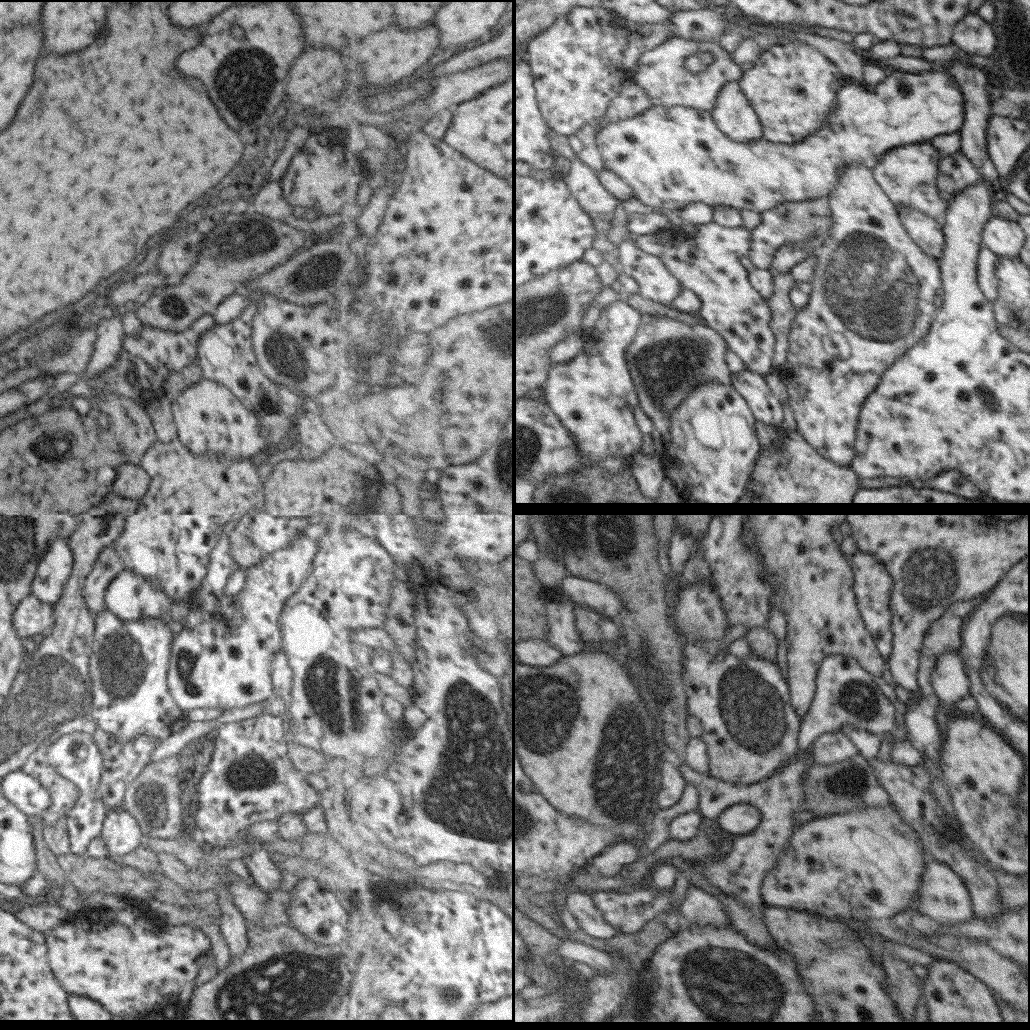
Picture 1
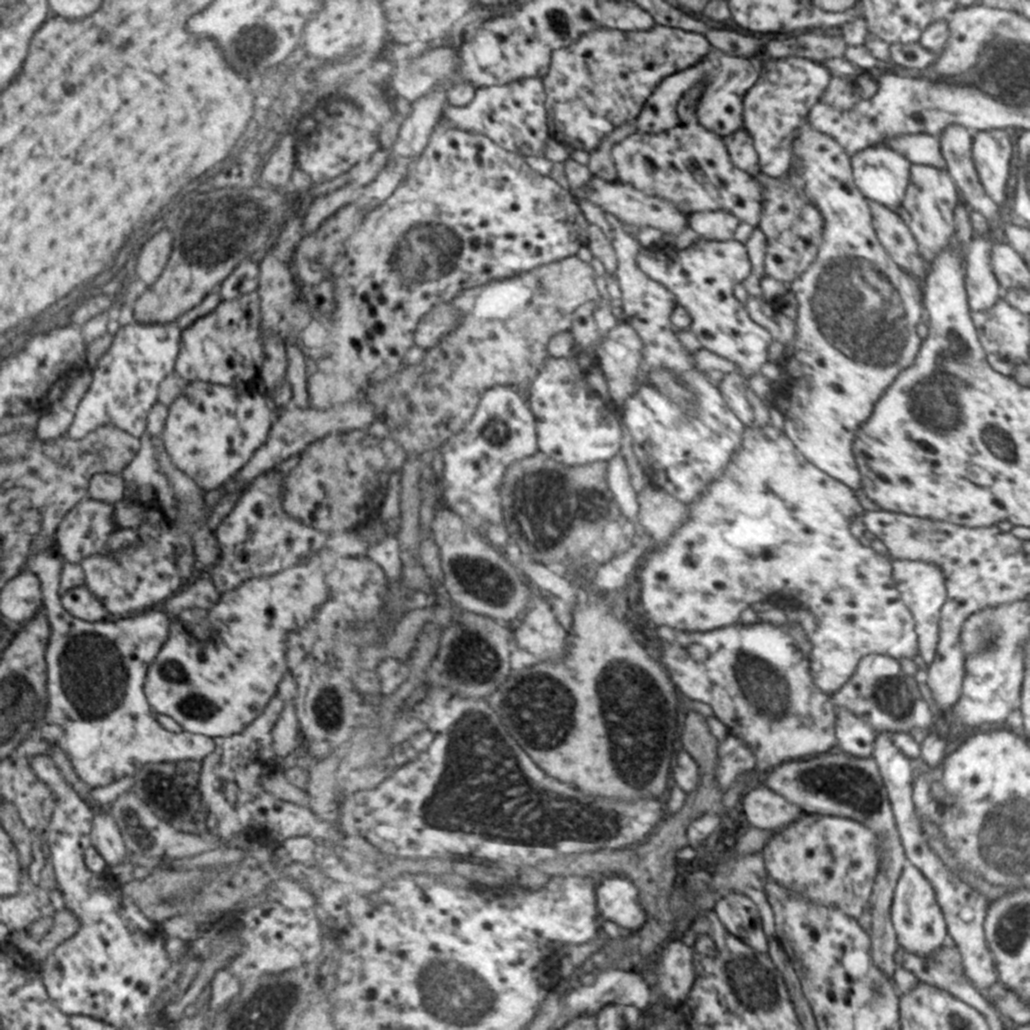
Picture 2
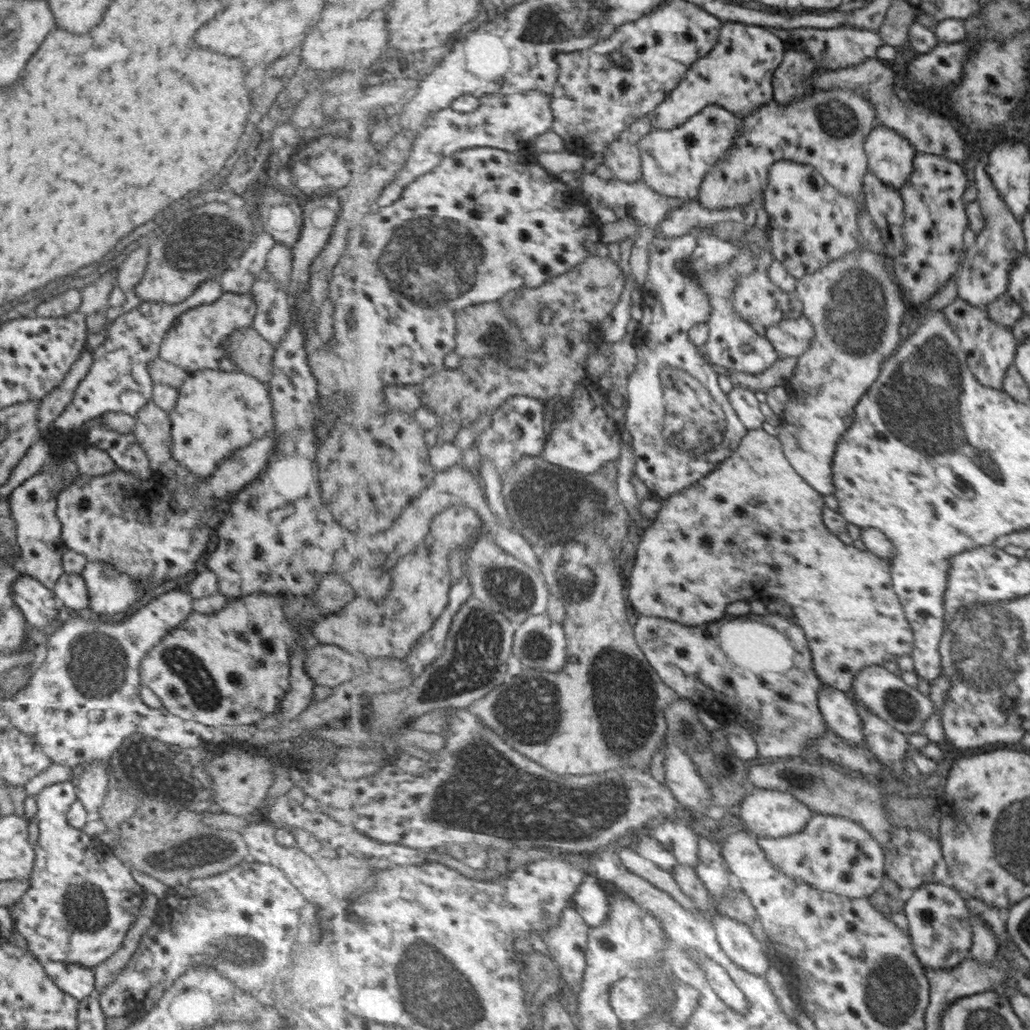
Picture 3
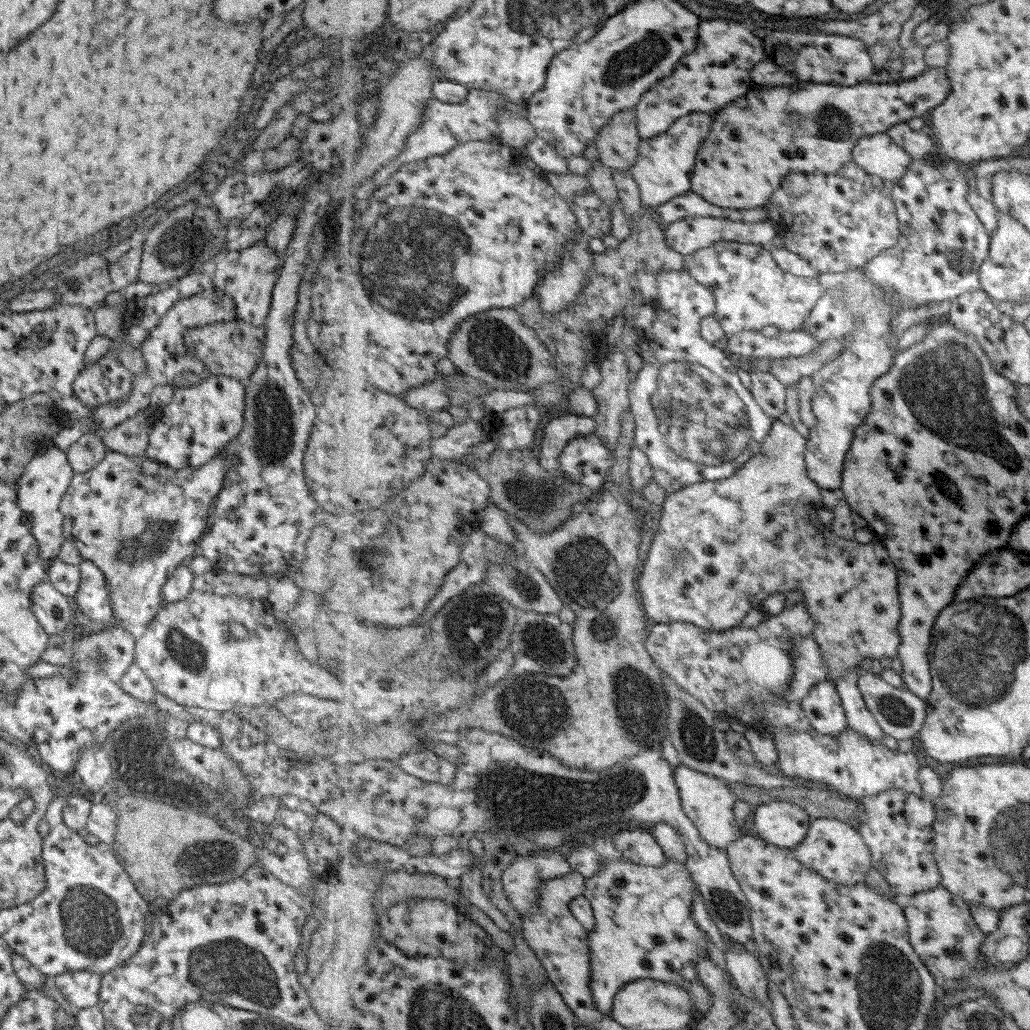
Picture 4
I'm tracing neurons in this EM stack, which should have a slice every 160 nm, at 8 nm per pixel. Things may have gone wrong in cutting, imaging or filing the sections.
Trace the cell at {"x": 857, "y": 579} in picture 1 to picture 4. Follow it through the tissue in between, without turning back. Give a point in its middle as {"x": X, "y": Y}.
{"x": 938, "y": 519}

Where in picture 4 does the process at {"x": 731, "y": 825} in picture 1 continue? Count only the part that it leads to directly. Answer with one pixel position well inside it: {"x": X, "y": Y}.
{"x": 784, "y": 825}

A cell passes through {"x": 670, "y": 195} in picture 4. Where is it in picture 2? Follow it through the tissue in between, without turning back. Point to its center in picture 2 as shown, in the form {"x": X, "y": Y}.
{"x": 688, "y": 165}

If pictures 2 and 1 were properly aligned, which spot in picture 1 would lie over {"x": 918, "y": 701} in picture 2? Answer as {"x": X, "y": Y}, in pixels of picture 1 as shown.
{"x": 884, "y": 700}

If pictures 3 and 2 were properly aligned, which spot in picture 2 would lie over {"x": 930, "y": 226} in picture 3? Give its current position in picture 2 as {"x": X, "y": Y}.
{"x": 925, "y": 233}

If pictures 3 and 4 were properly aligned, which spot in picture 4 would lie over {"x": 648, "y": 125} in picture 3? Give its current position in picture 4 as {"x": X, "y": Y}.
{"x": 632, "y": 122}

